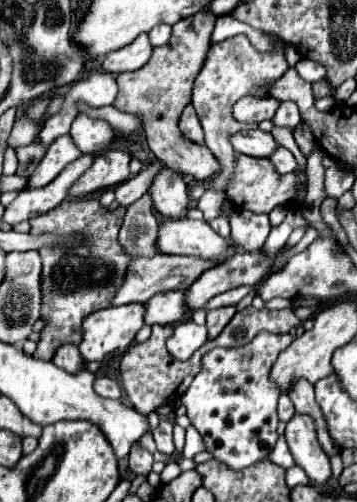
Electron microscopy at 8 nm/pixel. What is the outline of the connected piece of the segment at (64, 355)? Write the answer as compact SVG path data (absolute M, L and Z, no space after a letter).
M65 343L65 345L57 347L51 361L53 361L57 367L69 371L69 373L81 371L81 363L83 363L81 353L79 353L79 349L77 349L73 343Z

